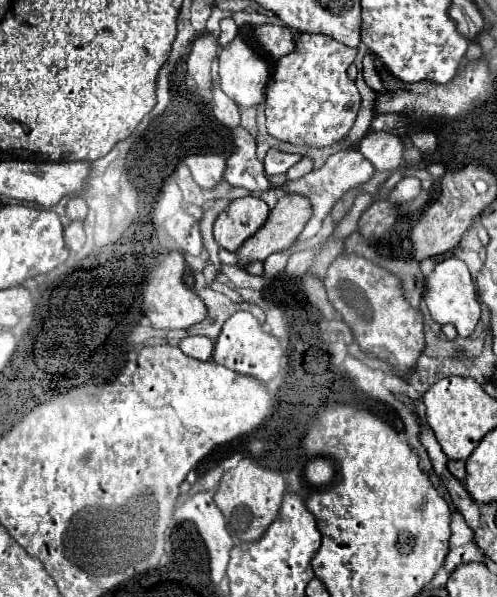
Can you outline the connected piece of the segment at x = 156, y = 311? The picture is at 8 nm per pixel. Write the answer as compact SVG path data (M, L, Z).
M161 252L153 268L147 272L147 286L143 288L141 310L149 318L153 328L161 330L187 330L189 326L201 322L207 316L203 300L185 286L185 260L181 252Z

